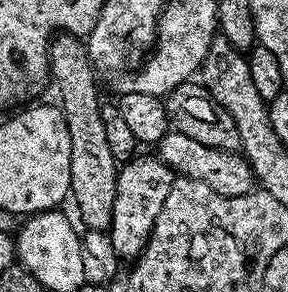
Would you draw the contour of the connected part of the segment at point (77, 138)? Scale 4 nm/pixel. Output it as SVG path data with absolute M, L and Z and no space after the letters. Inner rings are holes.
M59 32L50 38L46 50L48 74L58 92L57 104L67 123L67 137L71 140L71 189L69 196L78 208L82 221L90 229L109 230L112 223L113 200L116 197L119 162L108 148L108 134L104 131L102 105L94 86L96 70L90 63L86 46L73 33Z

